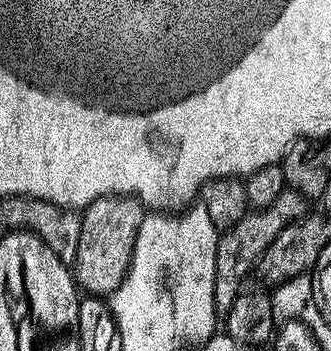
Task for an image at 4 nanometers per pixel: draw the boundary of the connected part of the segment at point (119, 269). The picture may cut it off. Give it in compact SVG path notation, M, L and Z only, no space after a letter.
M131 195L99 197L96 201L91 201L83 210L82 239L78 245L78 255L74 262L74 276L77 286L85 294L111 295L120 286L122 279L126 279L134 255L134 243L138 239L138 227L142 227L142 219L145 215L145 206Z

